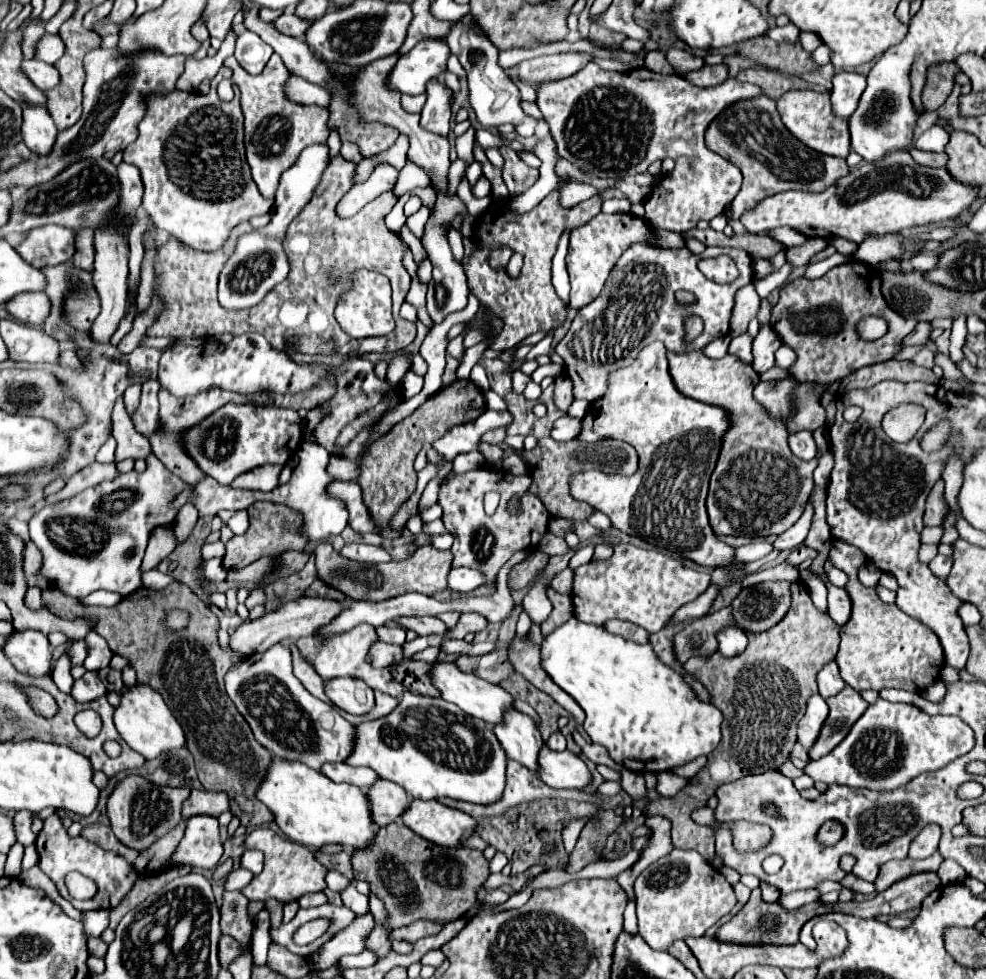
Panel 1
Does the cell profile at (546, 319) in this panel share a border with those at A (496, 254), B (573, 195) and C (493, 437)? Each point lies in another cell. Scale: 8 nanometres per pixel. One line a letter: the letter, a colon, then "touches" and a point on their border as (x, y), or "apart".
A: touches (489, 253)
B: touches (574, 204)
C: apart

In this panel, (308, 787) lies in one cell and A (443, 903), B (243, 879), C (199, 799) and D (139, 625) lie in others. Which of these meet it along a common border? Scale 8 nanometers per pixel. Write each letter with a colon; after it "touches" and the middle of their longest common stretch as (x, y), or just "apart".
A: touches (367, 843)
B: apart
C: apart
D: touches (257, 788)

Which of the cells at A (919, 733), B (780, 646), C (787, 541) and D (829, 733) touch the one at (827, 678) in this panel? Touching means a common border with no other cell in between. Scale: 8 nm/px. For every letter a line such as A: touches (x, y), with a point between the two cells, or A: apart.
A: apart
B: touches (819, 671)
C: apart
D: touches (837, 693)

